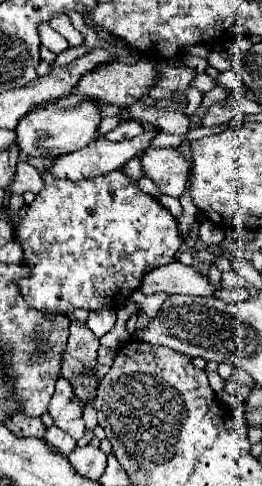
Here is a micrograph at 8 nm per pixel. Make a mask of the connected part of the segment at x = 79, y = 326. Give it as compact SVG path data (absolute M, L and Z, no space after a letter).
M82 321L70 323L70 337L66 351L62 355L60 375L72 383L80 403L92 401L98 389L98 381L92 375L98 347L100 347L98 339L86 323Z

